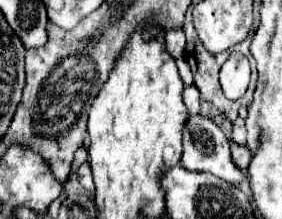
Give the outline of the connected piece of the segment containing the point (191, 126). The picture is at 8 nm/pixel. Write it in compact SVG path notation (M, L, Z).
M197 113L197 115L189 115L185 125L183 125L183 157L181 157L181 165L189 171L207 171L213 173L221 179L225 179L227 183L239 185L243 181L243 173L233 165L231 155L229 155L229 139L225 137L225 133L217 127L217 123L213 119L207 119L205 115Z

